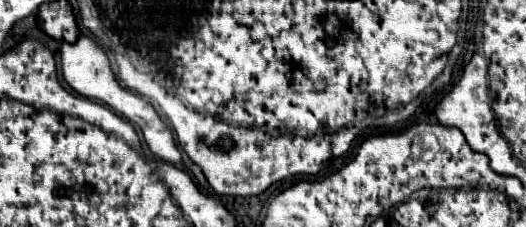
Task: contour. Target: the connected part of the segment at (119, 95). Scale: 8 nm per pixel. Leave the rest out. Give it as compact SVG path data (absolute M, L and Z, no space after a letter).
M80 36L74 44L62 42L62 46L60 46L60 56L62 56L62 74L64 74L64 80L72 86L74 92L78 92L80 96L90 98L90 100L104 102L104 104L108 104L116 114L124 116L128 122L138 124L140 130L142 130L142 134L144 134L144 140L146 140L148 148L150 148L158 158L162 158L164 162L170 162L170 164L180 164L180 162L182 162L180 150L178 150L178 146L176 146L176 142L174 142L174 136L172 136L170 128L160 120L160 116L156 114L156 110L152 108L150 102L146 102L144 98L136 96L136 94L132 94L130 90L122 88L122 86L116 82L106 52L104 52L92 38Z

